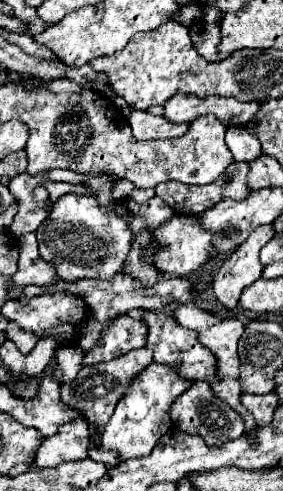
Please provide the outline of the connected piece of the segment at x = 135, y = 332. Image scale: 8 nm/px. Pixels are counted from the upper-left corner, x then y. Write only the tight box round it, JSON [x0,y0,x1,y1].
[82,315,148,367]

